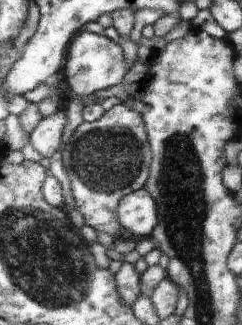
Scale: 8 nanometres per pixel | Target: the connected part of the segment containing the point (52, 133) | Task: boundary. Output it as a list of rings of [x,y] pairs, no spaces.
[[[61,106],[56,114],[42,118],[33,132],[29,135],[29,142],[38,154],[50,158],[62,144],[62,134],[67,122],[66,109]]]

